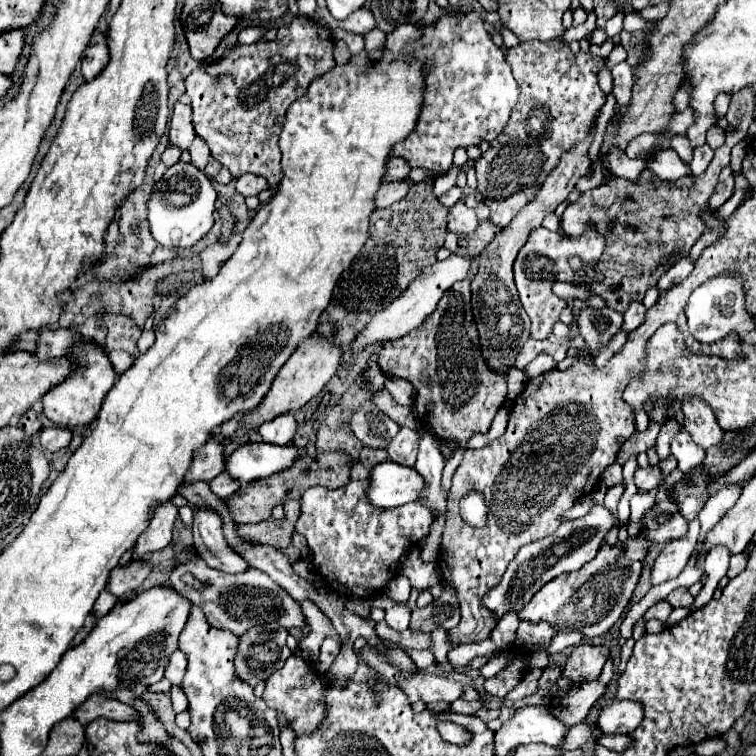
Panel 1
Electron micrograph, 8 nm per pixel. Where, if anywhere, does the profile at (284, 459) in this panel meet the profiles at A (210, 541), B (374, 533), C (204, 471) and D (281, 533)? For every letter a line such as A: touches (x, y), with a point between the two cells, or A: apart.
A: apart
B: apart
C: touches (223, 464)
D: apart

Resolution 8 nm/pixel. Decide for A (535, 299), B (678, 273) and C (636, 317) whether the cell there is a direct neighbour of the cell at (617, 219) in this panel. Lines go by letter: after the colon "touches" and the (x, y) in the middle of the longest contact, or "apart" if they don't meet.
A: touches (600, 255)
B: touches (671, 266)
C: touches (630, 303)

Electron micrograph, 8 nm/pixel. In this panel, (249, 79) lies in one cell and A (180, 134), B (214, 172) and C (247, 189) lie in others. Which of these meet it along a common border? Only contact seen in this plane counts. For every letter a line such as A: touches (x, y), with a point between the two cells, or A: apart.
A: touches (192, 120)
B: touches (223, 165)
C: touches (254, 174)

